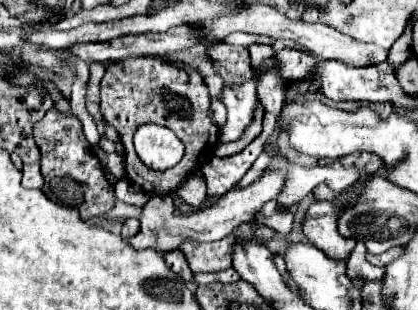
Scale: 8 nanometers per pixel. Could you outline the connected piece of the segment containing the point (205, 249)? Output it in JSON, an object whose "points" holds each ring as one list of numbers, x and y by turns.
{"points":[[251,224,237,226,237,230,233,230,233,234,225,236,219,242,211,242,211,244,187,238,179,250,185,254,187,264,193,272,225,270,233,264,233,238,237,238,237,234,253,234]]}

